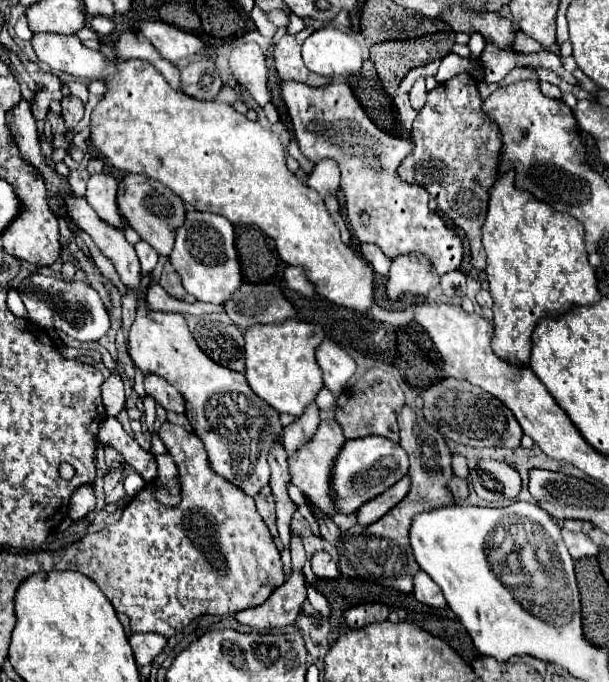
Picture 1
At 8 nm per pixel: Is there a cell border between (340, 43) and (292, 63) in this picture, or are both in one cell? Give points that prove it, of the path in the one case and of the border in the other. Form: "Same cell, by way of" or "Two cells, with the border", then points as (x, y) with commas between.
Two cells, with the border (315, 30), (304, 40), (301, 47), (301, 57), (307, 71), (312, 71), (315, 75), (328, 77), (331, 80)

